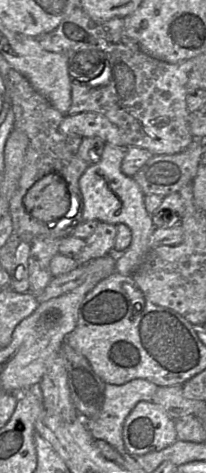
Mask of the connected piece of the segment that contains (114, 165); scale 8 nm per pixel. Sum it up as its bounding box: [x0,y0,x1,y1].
[79,144,155,276]

